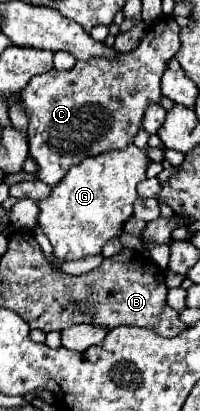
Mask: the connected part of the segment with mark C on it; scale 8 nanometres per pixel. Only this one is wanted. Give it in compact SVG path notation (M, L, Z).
M164 17L148 29L138 49L114 63L108 59L76 61L70 71L52 69L30 79L20 101L28 115L30 157L38 165L34 175L42 183L54 187L72 165L108 149L124 149L134 139L146 107L162 97L158 83L166 63L176 55L178 33L180 25Z

